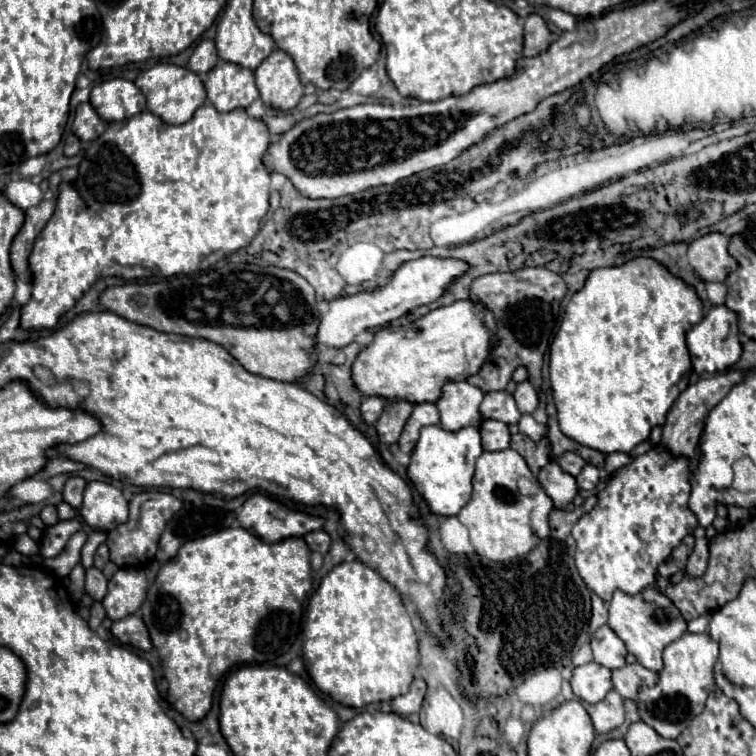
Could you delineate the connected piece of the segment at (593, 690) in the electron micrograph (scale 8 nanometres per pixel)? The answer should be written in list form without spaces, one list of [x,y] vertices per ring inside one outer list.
[[[589,662],[583,666],[573,668],[573,678],[571,678],[571,688],[577,698],[581,698],[587,704],[595,704],[605,698],[605,694],[613,688],[611,684],[611,670],[597,664]]]

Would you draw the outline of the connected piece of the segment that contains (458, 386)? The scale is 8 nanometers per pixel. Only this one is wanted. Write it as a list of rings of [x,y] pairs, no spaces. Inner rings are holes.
[[[447,382],[441,398],[435,402],[441,414],[441,426],[445,430],[461,430],[465,426],[479,426],[479,404],[483,392],[467,382]]]

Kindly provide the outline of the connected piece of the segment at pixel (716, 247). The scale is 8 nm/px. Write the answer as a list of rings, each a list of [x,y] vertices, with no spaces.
[[[709,232],[689,244],[689,264],[705,282],[723,282],[727,274],[737,270],[737,260],[729,254],[729,236]]]

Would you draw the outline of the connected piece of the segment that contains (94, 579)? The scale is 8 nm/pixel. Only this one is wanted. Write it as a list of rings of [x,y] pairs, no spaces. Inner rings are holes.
[[[97,568],[85,570],[85,592],[93,600],[103,600],[103,596],[107,594],[107,578],[103,576],[101,570]]]

